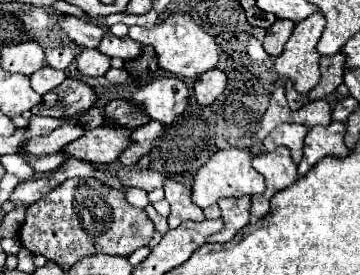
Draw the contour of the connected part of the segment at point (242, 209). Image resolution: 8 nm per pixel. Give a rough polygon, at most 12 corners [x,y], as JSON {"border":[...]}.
{"border":[[250,196],[218,200],[224,230],[208,242],[226,244],[250,222]]}

